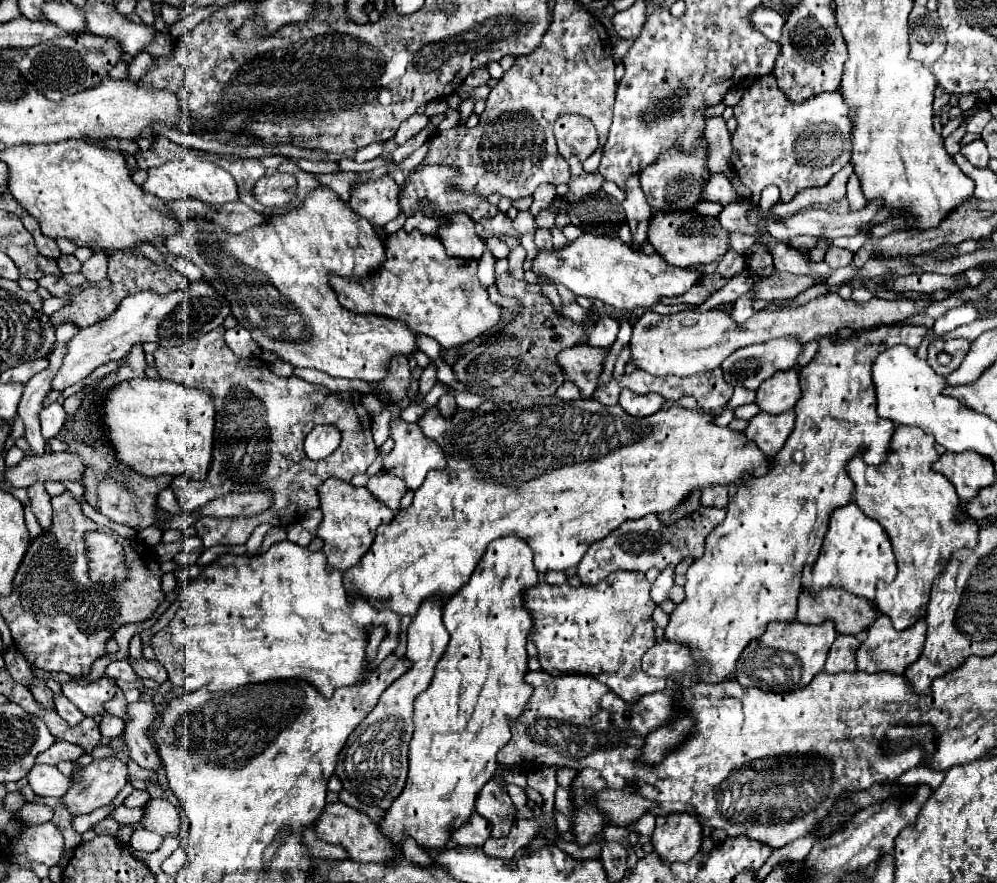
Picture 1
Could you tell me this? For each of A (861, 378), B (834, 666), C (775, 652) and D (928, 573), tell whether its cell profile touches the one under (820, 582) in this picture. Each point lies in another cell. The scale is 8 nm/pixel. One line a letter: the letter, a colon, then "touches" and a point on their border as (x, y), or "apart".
A: touches (821, 543)
B: apart
C: apart
D: touches (890, 542)

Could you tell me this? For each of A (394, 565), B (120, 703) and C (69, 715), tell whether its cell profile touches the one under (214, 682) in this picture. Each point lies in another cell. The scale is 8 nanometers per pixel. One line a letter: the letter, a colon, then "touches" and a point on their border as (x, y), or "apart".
A: touches (374, 606)
B: apart
C: apart

